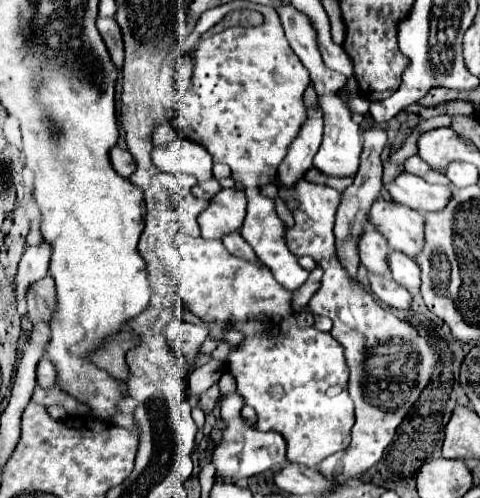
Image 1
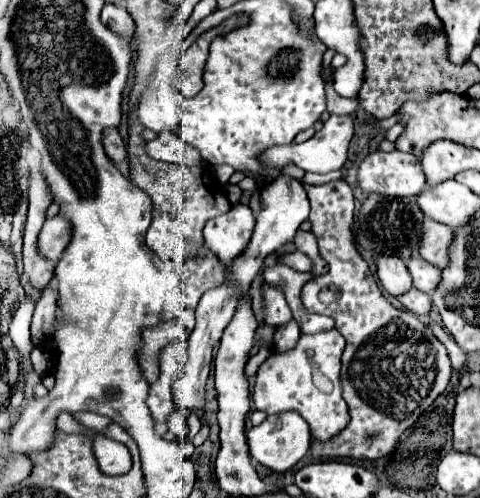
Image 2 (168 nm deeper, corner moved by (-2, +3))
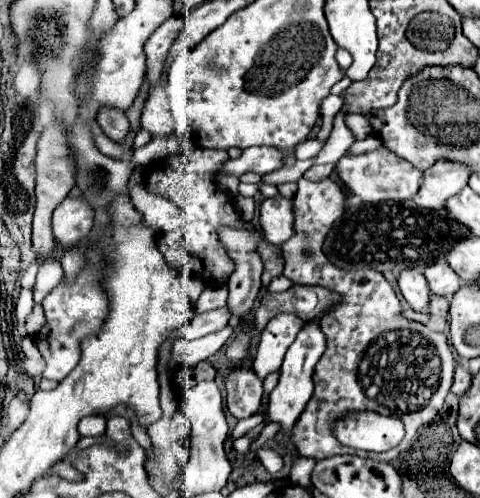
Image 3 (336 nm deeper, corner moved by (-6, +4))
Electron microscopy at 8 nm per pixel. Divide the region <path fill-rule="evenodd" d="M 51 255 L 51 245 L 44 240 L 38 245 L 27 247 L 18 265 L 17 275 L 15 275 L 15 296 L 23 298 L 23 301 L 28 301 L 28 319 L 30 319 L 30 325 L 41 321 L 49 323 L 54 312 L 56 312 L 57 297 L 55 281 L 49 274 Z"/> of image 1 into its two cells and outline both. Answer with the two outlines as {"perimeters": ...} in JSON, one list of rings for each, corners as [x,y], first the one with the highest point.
{"perimeters":[[[[46,240],[38,245],[30,245],[22,254],[17,275],[15,275],[15,296],[24,298],[26,291],[34,281],[41,280],[49,274],[52,249]]],[[[50,274],[34,281],[23,298],[28,301],[28,319],[30,325],[39,322],[49,323],[56,312],[57,297],[55,281]]]]}

